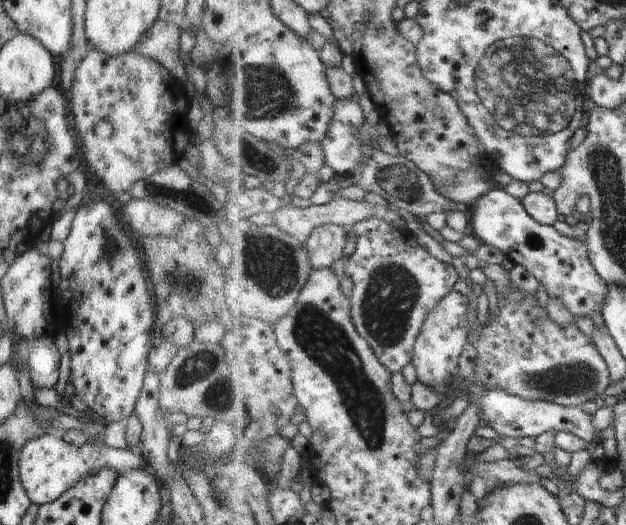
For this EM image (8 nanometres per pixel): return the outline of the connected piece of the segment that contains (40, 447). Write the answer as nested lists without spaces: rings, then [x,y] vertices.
[[[46,433],[29,439],[19,453],[18,478],[31,504],[40,507],[42,504],[56,500],[64,490],[74,486],[86,474],[102,468],[112,468],[117,472],[147,468],[143,458],[129,449],[114,449],[101,443],[84,443],[80,447],[63,442],[59,434]]]

